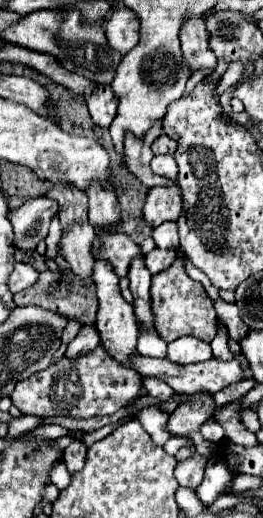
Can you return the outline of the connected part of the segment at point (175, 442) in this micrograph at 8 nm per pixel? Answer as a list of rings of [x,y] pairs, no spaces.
[[[171,437],[163,446],[164,450],[172,456],[175,456],[177,451],[182,447],[194,448],[193,441],[185,437]]]

